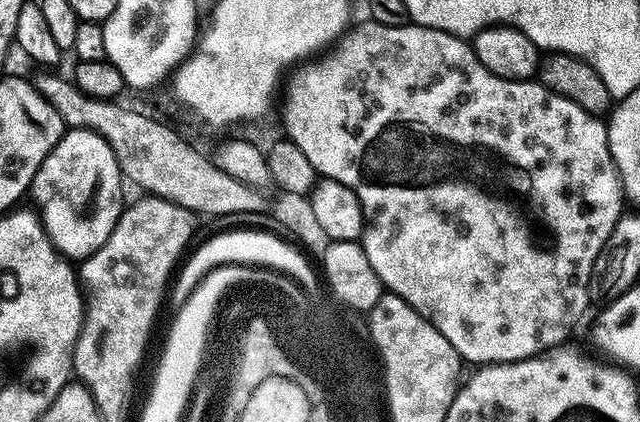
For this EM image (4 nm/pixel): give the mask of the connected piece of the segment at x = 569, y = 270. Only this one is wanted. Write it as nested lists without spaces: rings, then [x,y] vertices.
[[[366,19],[364,23],[359,25],[358,28],[352,27],[341,38],[335,54],[327,57],[321,64],[300,69],[300,71],[302,70],[301,77],[290,88],[289,102],[285,106],[285,128],[289,131],[286,132],[288,139],[292,140],[295,146],[299,146],[299,150],[303,150],[303,154],[307,154],[307,162],[311,162],[311,166],[315,166],[318,177],[343,182],[343,186],[351,188],[357,195],[365,215],[365,230],[359,243],[367,254],[367,262],[371,262],[371,270],[375,270],[375,274],[380,278],[382,285],[392,295],[398,296],[403,302],[410,304],[423,319],[431,321],[435,330],[439,330],[439,334],[443,334],[443,338],[447,338],[447,342],[451,342],[451,346],[457,351],[457,355],[461,357],[462,361],[469,363],[470,360],[473,366],[510,364],[516,360],[530,360],[532,356],[540,356],[541,353],[548,352],[550,348],[564,345],[568,341],[565,339],[572,334],[573,327],[580,322],[581,315],[584,314],[585,307],[589,304],[589,294],[591,296],[590,280],[593,277],[596,259],[599,258],[604,244],[611,238],[617,220],[623,215],[623,208],[621,208],[621,204],[623,205],[621,175],[617,173],[617,167],[609,149],[609,130],[606,121],[600,115],[583,110],[583,106],[563,98],[559,93],[544,88],[540,82],[504,80],[495,74],[491,74],[491,70],[487,70],[487,66],[483,66],[483,62],[479,62],[472,43],[468,39],[453,36],[450,32],[444,32],[443,30],[424,28],[422,24],[412,22],[406,22],[399,26],[383,26],[379,22]]]

